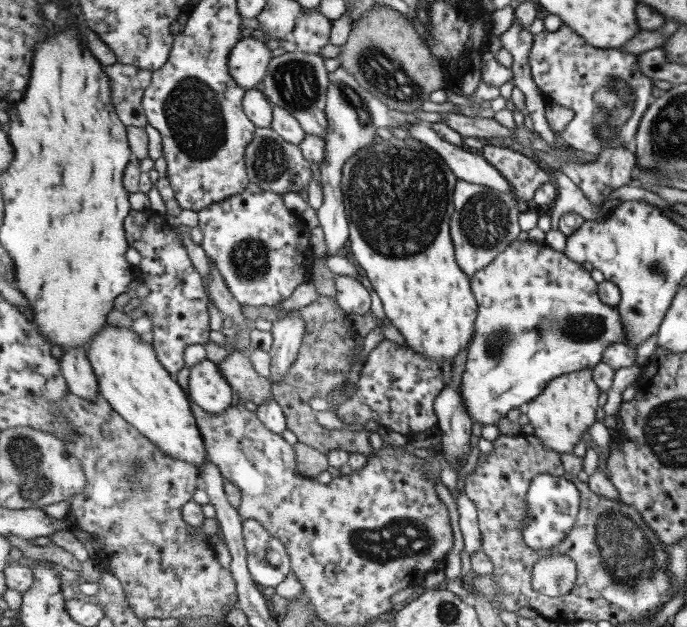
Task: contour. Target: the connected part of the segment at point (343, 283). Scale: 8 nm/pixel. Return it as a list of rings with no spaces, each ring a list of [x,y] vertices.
[[[337,276],[337,298],[340,307],[347,313],[364,314],[371,312],[371,294],[369,290],[351,276]]]

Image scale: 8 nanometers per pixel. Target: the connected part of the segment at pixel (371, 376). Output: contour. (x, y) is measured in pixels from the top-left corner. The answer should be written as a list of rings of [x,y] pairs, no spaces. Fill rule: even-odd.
[[[383,339],[368,356],[351,397],[337,409],[342,422],[354,425],[374,420],[402,435],[415,435],[438,426],[435,404],[445,388],[440,364],[408,345]]]

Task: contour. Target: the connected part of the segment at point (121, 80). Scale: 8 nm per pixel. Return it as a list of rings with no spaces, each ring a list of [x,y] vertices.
[[[119,62],[105,66],[105,70],[108,71],[108,76],[112,79],[114,104],[121,121],[127,127],[137,126],[141,128],[150,125],[146,116],[146,109],[142,103],[144,102],[144,93],[151,85],[155,73],[139,66]]]

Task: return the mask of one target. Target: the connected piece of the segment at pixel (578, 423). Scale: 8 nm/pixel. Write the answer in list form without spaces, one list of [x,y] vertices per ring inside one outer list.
[[[587,367],[583,370],[565,373],[549,384],[548,388],[535,401],[525,406],[526,415],[534,428],[536,436],[557,453],[580,453],[583,445],[581,436],[587,434],[587,428],[597,420],[601,390],[593,380],[593,370]]]

